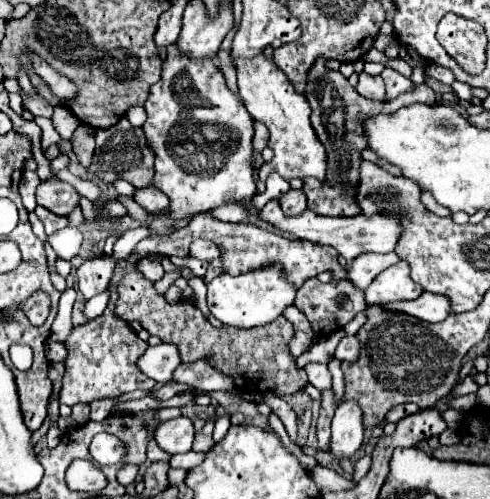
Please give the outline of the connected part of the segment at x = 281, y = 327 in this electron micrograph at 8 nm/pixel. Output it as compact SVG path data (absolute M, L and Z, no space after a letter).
M129 271L117 285L117 305L115 305L115 315L123 321L139 321L141 327L145 331L149 331L149 335L157 335L163 343L173 343L179 349L179 357L181 363L193 363L199 359L209 359L209 363L213 367L217 367L223 375L233 379L233 385L237 391L241 393L275 393L277 397L283 395L293 395L297 391L303 391L307 387L307 373L305 369L299 369L295 365L295 357L289 353L289 341L293 339L293 325L285 319L285 317L277 317L277 321L265 325L265 327L257 327L257 329L233 329L233 327L213 327L203 313L197 309L197 305L193 303L169 303L165 299L165 295L159 295L153 287L153 283L149 279L145 279L139 271Z

